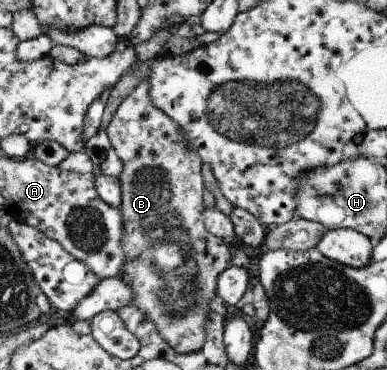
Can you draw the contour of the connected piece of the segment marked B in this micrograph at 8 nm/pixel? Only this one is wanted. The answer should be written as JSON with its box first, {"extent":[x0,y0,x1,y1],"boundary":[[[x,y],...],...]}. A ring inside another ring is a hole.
{"extent":[105,80,232,354],"boundary":[[[143,80],[124,98],[105,131],[123,163],[118,179],[125,265],[118,278],[131,287],[131,303],[157,327],[171,348],[178,354],[197,352],[205,342],[205,321],[212,311],[211,301],[217,296],[218,276],[230,267],[232,255],[229,243],[212,235],[203,222],[204,163],[195,153],[195,147],[183,138],[179,125],[150,101],[148,80]]]}

